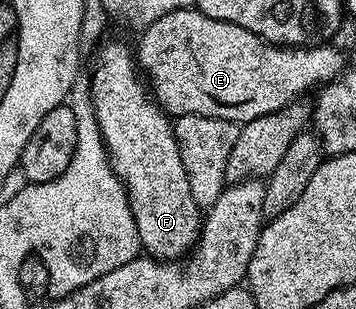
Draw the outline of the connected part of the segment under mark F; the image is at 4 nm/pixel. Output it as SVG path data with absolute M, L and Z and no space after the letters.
M117 39L104 43L100 44L101 52L91 78L93 116L97 118L109 162L129 195L142 248L159 260L173 261L188 256L201 237L203 209L191 197L173 123L157 106L137 66L134 48Z

